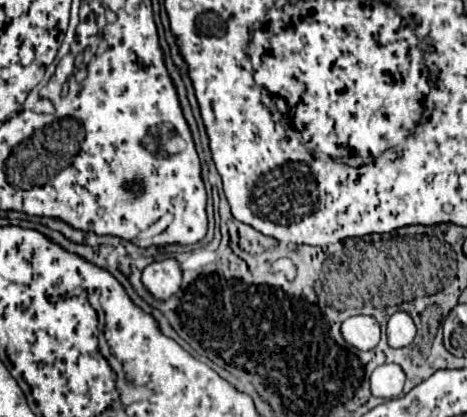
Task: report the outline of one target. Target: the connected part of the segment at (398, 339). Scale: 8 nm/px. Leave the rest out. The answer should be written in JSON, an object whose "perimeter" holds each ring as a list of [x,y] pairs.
{"perimeter":[[[397,312],[389,318],[387,324],[387,342],[391,348],[405,348],[415,338],[415,324],[409,314]]]}

